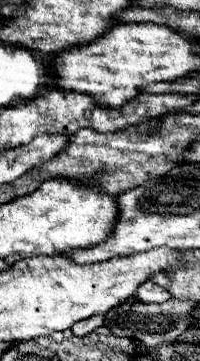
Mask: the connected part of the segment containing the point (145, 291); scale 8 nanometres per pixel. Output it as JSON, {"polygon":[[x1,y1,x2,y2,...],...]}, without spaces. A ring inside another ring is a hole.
{"polygon":[[145,281,137,289,137,295,139,295,139,301,143,301,143,303,163,303,169,299,169,293,165,293,165,289,155,285,153,281]]}

